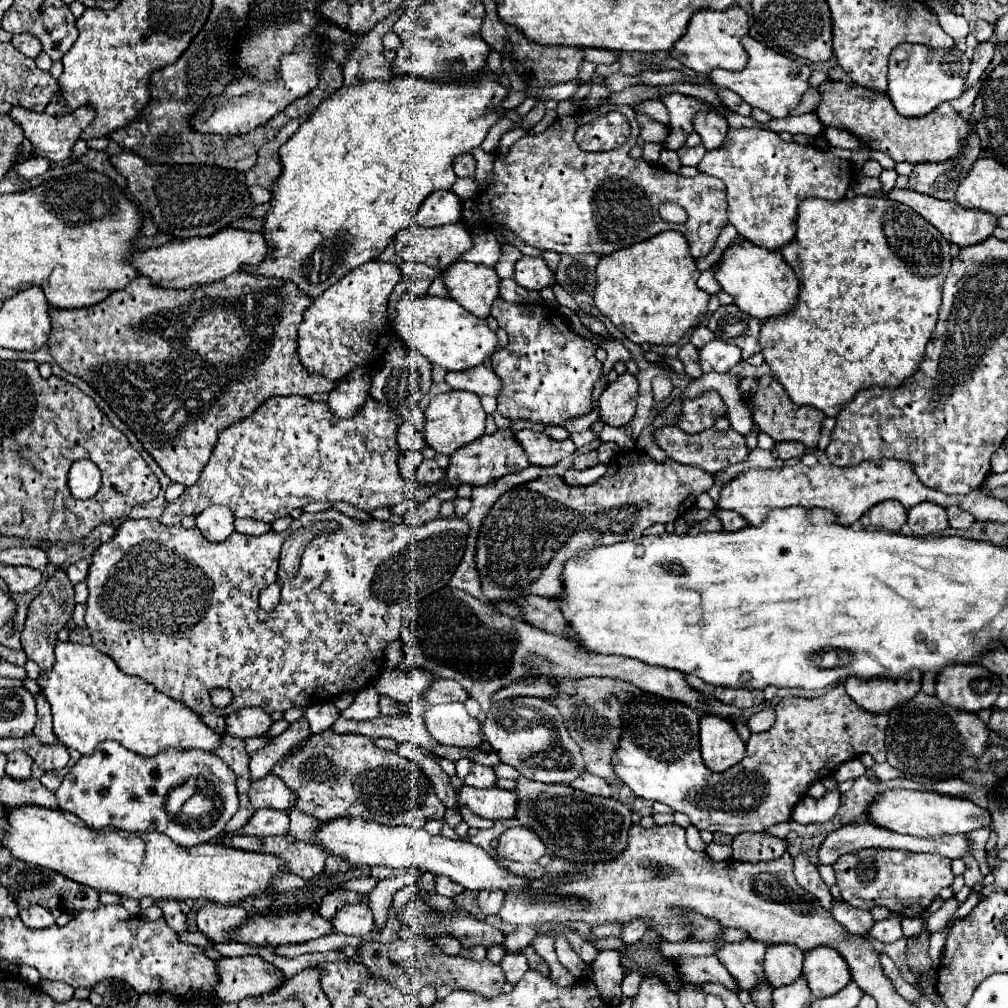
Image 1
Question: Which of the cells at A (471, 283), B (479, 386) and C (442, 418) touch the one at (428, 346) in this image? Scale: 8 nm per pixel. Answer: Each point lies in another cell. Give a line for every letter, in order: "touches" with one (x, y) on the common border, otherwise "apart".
A: touches (465, 309)
B: touches (467, 368)
C: apart

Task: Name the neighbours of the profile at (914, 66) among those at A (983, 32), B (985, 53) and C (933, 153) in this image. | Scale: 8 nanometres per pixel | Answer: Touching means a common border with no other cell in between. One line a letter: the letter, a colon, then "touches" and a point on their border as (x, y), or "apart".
A: apart
B: touches (967, 73)
C: touches (912, 116)

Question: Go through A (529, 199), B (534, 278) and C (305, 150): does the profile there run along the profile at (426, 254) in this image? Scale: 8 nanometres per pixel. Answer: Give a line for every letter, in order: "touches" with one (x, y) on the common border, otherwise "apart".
A: apart
B: apart
C: touches (399, 229)

